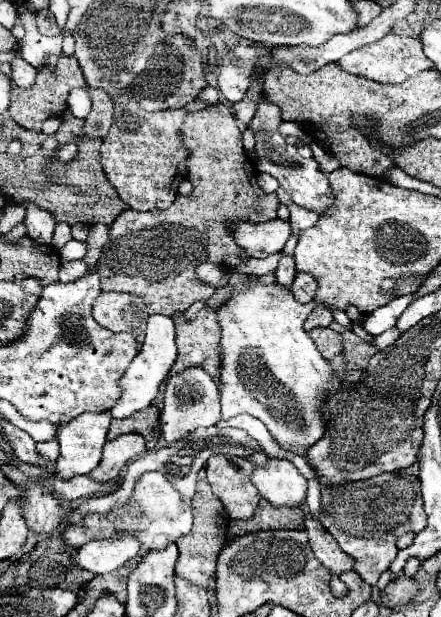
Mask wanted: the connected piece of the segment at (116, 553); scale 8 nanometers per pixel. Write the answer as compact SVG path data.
M120 533L114 539L94 539L78 549L76 563L96 575L112 573L142 549L142 543L132 533Z

